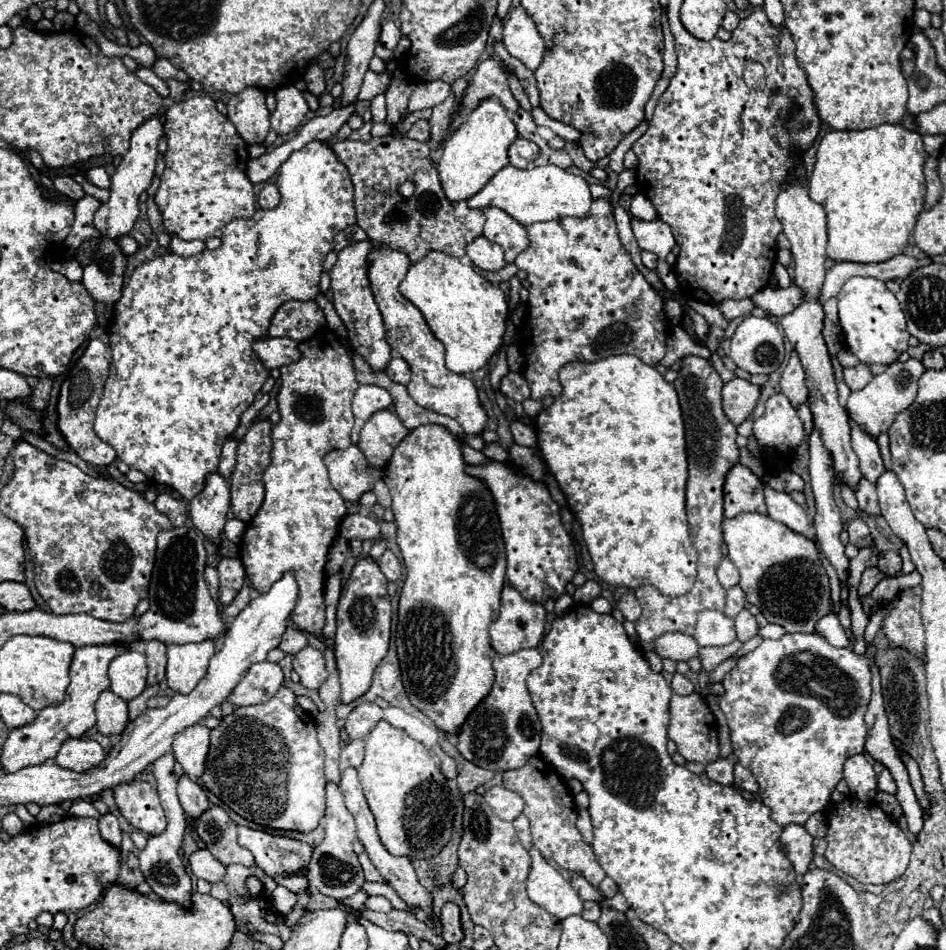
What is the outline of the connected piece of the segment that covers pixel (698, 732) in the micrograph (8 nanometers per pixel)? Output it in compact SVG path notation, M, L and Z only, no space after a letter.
M698 693L692 695L672 695L670 699L670 727L668 727L668 737L676 743L678 753L686 761L696 761L702 765L708 765L720 757L718 749L718 737L716 737L716 717L712 715L706 699Z

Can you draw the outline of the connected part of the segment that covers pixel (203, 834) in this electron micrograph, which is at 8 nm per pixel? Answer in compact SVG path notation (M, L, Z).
M210 807L200 819L192 821L192 827L196 827L200 839L208 845L210 853L222 865L230 863L240 863L244 867L254 865L252 853L238 845L236 825L222 807Z

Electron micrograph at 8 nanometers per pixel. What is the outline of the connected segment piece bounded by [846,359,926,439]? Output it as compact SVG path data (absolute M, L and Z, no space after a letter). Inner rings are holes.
M908 359L906 363L896 361L896 363L888 365L888 369L882 375L876 375L864 389L850 393L848 403L846 403L846 411L848 411L850 419L854 423L858 423L862 431L872 435L872 439L878 439L880 433L886 433L890 429L896 415L914 403L916 391L918 391L916 383L924 371L926 371L926 367L916 359Z

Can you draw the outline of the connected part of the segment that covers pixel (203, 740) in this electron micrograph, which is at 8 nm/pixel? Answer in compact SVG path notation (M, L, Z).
M192 725L186 731L178 733L172 751L176 761L182 765L184 773L198 779L204 771L204 761L208 755L208 745L210 745L210 729L204 725Z

